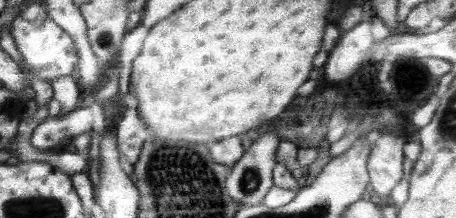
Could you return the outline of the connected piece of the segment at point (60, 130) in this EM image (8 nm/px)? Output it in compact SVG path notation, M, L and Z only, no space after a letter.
M82 107L64 116L49 117L35 130L33 145L43 151L55 148L84 132L99 132L99 122L92 107Z

